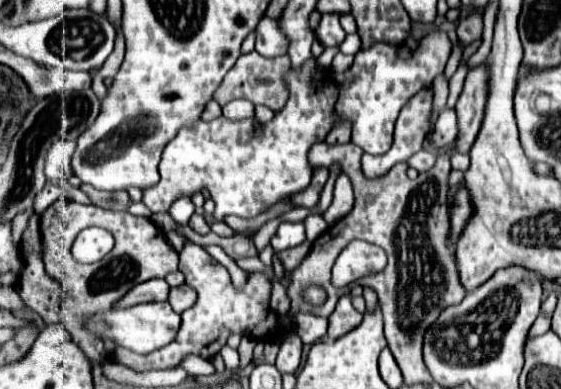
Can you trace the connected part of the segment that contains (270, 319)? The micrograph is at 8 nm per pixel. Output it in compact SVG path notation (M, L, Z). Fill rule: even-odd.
M188 244L184 252L180 252L180 272L186 278L186 284L196 290L198 298L196 304L182 312L182 326L178 330L178 336L172 344L162 346L156 352L150 352L146 356L140 356L136 352L130 352L114 340L104 340L108 358L116 360L118 364L124 364L132 368L134 372L146 372L146 370L160 370L160 368L176 368L188 354L198 354L202 358L212 358L220 352L220 348L226 344L228 336L240 334L254 340L268 340L268 332L280 332L280 316L270 310L270 294L272 284L268 276L260 272L246 272L246 284L242 288L236 288L232 284L232 278L228 270L218 264L202 246Z

